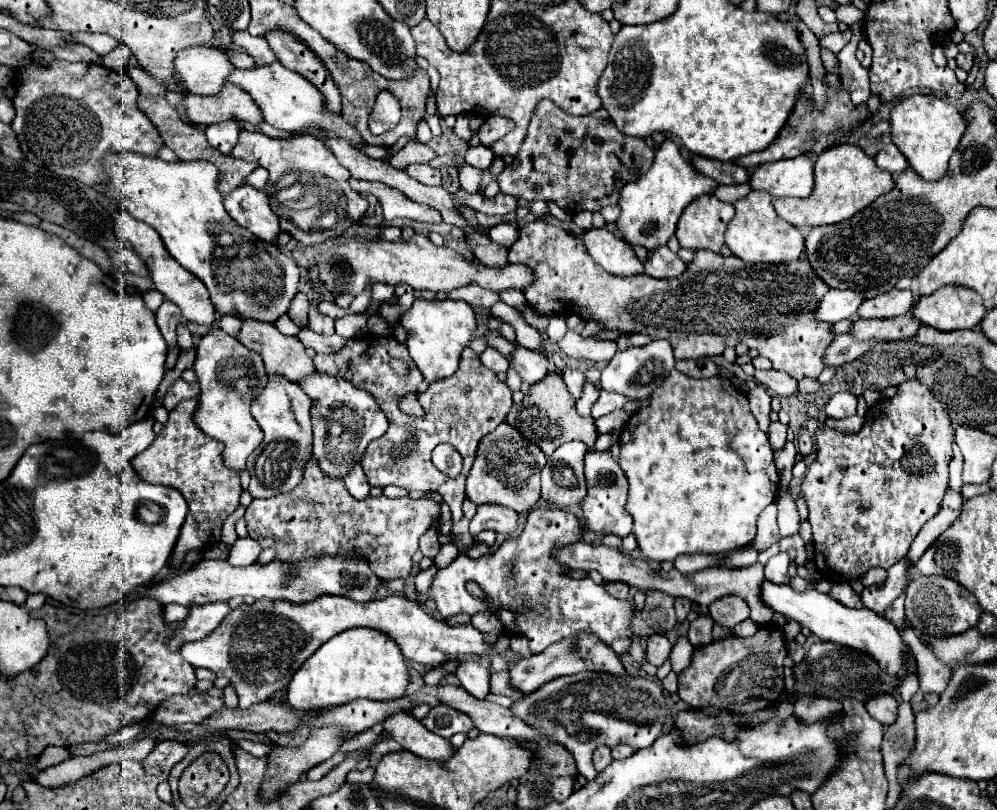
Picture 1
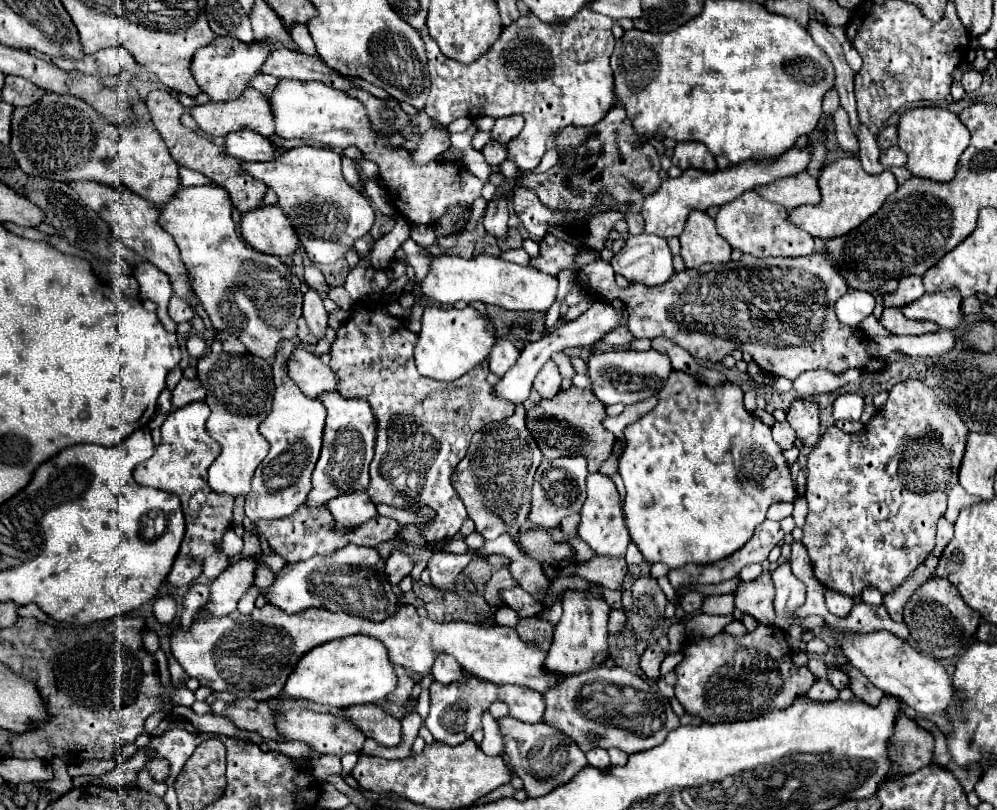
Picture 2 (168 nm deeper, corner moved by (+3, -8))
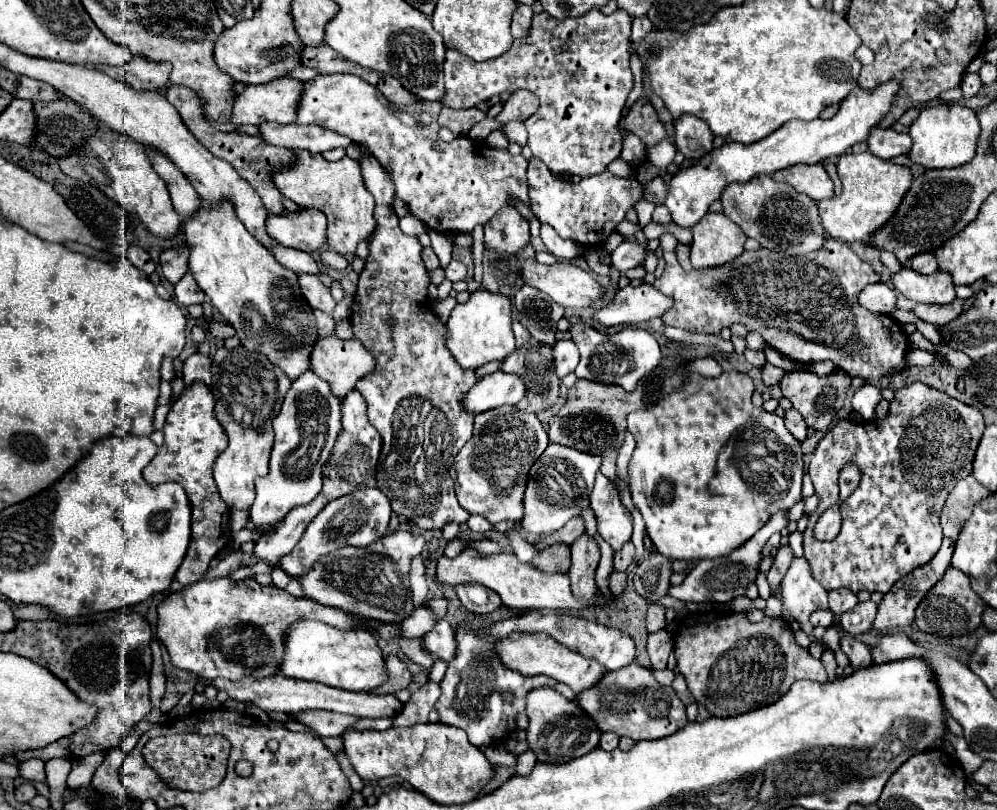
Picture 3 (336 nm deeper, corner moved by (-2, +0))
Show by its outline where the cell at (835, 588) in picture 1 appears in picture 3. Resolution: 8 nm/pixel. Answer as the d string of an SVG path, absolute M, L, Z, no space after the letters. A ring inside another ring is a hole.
M845 588L843 590L837 590L837 592L829 592L829 610L835 616L839 616L841 612L847 612L851 608L855 608L857 602L859 602L857 596L853 592L845 590Z

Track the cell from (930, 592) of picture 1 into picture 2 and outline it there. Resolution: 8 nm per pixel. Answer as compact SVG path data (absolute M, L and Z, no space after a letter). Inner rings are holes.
M930 578L912 594L904 606L904 622L910 630L908 642L912 648L934 658L952 658L960 656L970 646L980 624L980 614L962 600L956 586L948 584L948 580Z

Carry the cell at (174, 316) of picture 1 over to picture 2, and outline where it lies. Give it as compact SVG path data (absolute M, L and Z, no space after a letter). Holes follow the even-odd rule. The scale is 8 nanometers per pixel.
M172 296L170 304L168 304L168 312L170 312L170 318L174 320L174 324L188 322L188 320L192 320L192 316L194 316L192 308L190 308L186 302L182 302L180 298L176 298L176 296Z

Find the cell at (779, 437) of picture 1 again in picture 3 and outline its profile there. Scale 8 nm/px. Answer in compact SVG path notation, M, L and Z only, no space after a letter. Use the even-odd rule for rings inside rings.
M793 408L785 412L785 426L789 428L789 432L791 432L799 442L805 440L805 436L807 436L807 424L805 424L805 420L801 418L801 414L797 414Z

